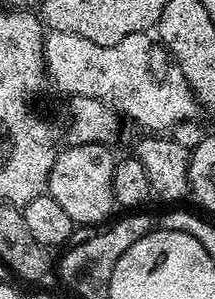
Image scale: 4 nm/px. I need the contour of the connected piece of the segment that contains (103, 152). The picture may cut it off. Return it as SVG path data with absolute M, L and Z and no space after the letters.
M71 143L69 147L63 152L61 149L54 157L48 194L60 202L60 207L68 213L68 218L74 220L75 225L98 224L106 219L109 221L109 216L116 212L112 188L116 156L109 152L110 148L105 144Z

